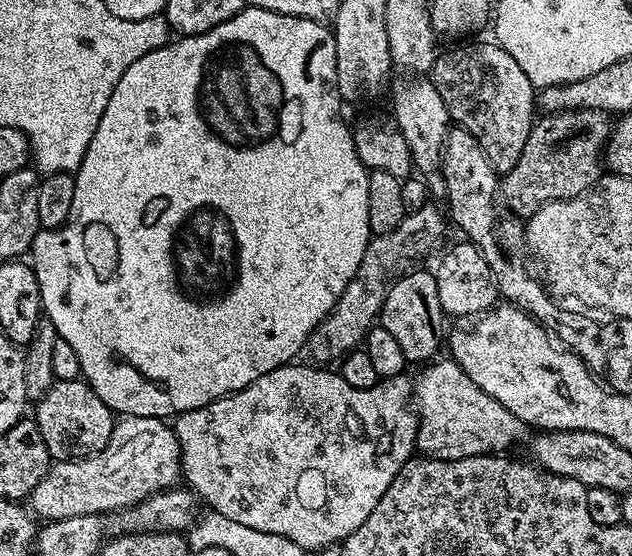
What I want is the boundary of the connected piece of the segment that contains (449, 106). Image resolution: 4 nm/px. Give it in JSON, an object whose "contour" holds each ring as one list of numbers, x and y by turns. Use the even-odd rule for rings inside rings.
{"contour":[[497,43,470,44,450,46,447,52,439,51,434,57,432,79,434,88,440,90,440,98,444,98,444,106,448,110,451,121,455,125,466,128,479,142,488,158,488,162,498,174,505,174,520,162,520,154,524,150,524,142,528,142,528,134,536,123,536,89,532,82,528,82,528,74,516,66,516,58,508,54]]}

